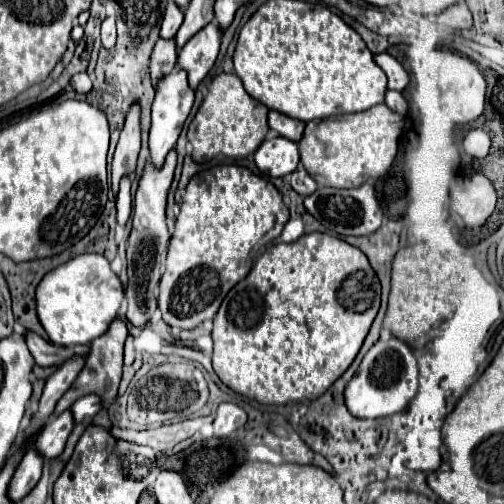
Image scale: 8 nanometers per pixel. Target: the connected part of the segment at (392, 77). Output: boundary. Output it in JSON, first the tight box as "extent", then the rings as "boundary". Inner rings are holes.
{"extent":[375,53,409,91],"boundary":[[[377,53],[375,63],[385,71],[387,79],[389,79],[389,89],[403,91],[407,87],[409,73],[403,69],[403,65],[395,57],[391,57],[389,53]]]}

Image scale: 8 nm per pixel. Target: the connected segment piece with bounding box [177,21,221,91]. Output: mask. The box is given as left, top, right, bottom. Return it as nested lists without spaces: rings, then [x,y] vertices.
[[[213,21],[207,27],[203,27],[197,35],[193,35],[191,41],[187,41],[187,45],[179,51],[177,67],[187,71],[189,87],[193,91],[209,73],[209,69],[215,65],[219,43],[221,43],[221,29]]]

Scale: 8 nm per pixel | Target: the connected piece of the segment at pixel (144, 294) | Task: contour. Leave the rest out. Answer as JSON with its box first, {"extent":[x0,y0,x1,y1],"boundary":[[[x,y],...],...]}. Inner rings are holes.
{"extent":[127,149,177,325],"boundary":[[[175,149],[167,155],[163,169],[155,169],[147,163],[145,173],[139,181],[139,189],[135,193],[135,209],[133,209],[133,229],[127,243],[127,261],[129,261],[129,281],[127,281],[127,321],[133,325],[143,325],[151,319],[153,311],[157,309],[157,295],[159,295],[159,279],[163,273],[163,263],[167,255],[169,233],[165,225],[165,205],[167,205],[167,191],[173,181],[177,155]]]}

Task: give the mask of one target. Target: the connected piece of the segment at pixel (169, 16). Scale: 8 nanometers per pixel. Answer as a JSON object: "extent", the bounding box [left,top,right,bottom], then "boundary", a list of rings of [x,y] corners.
{"extent":[159,1,183,39],"boundary":[[[169,1],[165,17],[163,17],[163,23],[161,23],[161,33],[159,35],[165,37],[165,39],[175,37],[177,29],[181,27],[181,23],[183,23],[183,11],[173,1]]]}

